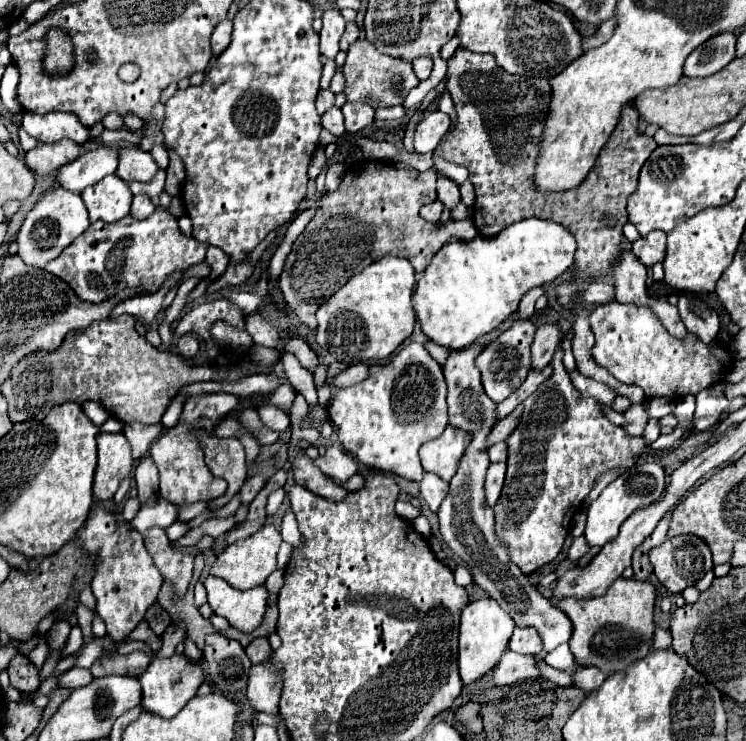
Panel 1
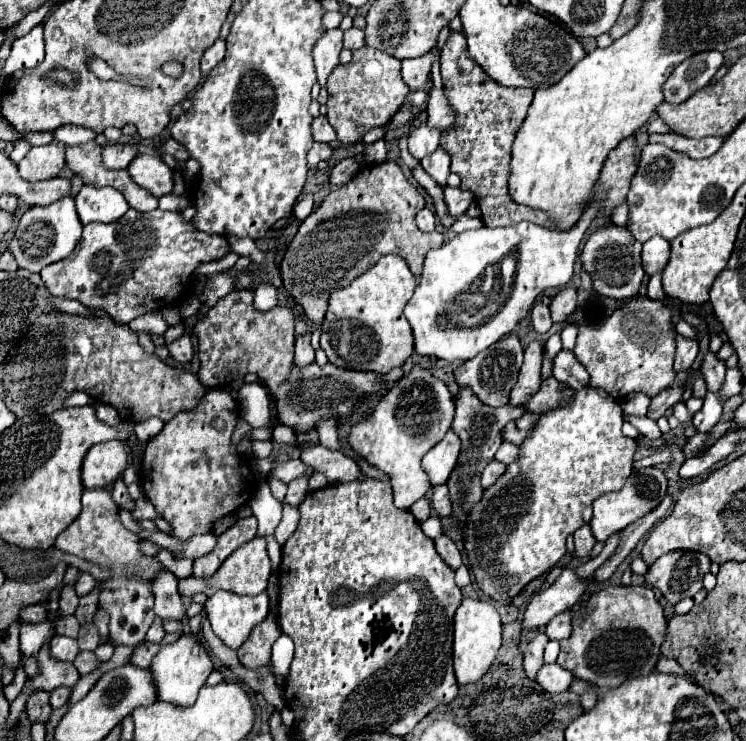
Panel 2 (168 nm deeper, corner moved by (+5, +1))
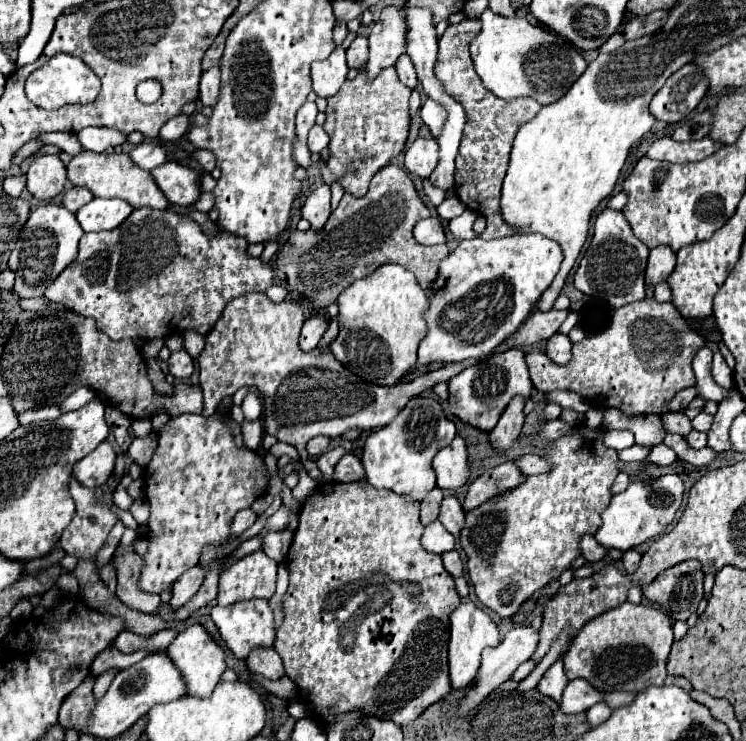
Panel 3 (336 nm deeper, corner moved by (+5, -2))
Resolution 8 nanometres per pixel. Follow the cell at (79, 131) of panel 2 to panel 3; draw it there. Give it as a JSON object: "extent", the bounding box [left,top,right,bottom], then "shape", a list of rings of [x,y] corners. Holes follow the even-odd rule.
{"extent":[77,127,127,153],"shape":[[[87,127],[87,129],[79,131],[77,137],[87,151],[97,151],[97,153],[107,151],[109,147],[123,145],[127,141],[125,133],[121,133],[117,129],[105,129],[105,127]]]}

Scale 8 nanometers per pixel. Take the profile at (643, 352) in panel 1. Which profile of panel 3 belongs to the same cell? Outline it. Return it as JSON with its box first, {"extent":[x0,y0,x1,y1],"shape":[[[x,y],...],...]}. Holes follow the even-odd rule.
{"extent":[525,299,705,417],"shape":[[[641,299],[635,303],[629,303],[621,309],[615,309],[611,325],[605,331],[599,331],[595,335],[585,337],[583,341],[573,345],[573,357],[567,365],[553,363],[543,351],[531,351],[525,355],[525,363],[531,375],[533,385],[541,391],[575,391],[581,397],[589,401],[597,401],[605,407],[615,407],[627,417],[637,415],[663,415],[669,411],[667,403],[687,387],[695,385],[695,375],[691,369],[691,361],[695,353],[705,345],[705,339],[695,333],[689,323],[681,317],[681,313],[675,309],[673,303],[659,303],[655,299]]]}

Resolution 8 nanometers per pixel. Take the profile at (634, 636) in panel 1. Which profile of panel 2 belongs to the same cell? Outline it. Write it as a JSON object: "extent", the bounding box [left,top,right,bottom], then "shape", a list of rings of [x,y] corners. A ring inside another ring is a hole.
{"extent":[557,584,667,690],"shape":[[[605,584],[593,592],[587,604],[573,606],[573,632],[561,642],[557,664],[573,676],[597,684],[601,690],[615,688],[631,676],[649,674],[659,658],[667,620],[649,586]]]}

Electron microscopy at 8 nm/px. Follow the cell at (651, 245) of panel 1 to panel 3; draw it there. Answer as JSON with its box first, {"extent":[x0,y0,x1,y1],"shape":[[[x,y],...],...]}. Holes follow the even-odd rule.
{"extent":[645,245,675,285],"shape":[[[659,245],[657,249],[651,249],[645,283],[657,285],[661,281],[667,281],[667,277],[673,273],[673,269],[675,269],[675,253],[669,247]]]}

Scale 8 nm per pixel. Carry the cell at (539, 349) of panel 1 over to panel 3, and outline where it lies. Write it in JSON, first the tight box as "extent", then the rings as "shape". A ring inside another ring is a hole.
{"extent":[489,397,525,451],"shape":[[[515,397],[509,403],[509,407],[505,409],[505,413],[501,415],[495,429],[489,433],[489,443],[491,443],[493,451],[505,451],[505,449],[513,447],[513,443],[521,435],[521,427],[523,427],[523,421],[525,421],[523,405],[525,405],[525,401]]]}

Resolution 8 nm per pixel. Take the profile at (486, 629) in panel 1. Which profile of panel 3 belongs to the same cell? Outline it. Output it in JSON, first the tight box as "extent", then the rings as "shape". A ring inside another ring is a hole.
{"extent":[449,601,501,689],"shape":[[[463,601],[449,617],[451,623],[451,635],[449,635],[449,679],[453,681],[453,689],[465,689],[471,685],[471,681],[477,675],[477,669],[481,665],[481,651],[485,647],[497,647],[501,643],[499,639],[499,629],[491,621],[491,617],[481,611],[475,603]]]}

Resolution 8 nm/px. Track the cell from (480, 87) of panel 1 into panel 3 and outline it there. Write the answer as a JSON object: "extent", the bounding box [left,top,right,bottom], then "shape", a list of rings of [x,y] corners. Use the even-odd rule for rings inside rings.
{"extent":[435,19,541,239],"shape":[[[465,19],[457,25],[449,25],[439,41],[439,55],[435,63],[435,75],[445,87],[447,95],[453,95],[457,103],[465,109],[465,129],[463,139],[457,155],[457,169],[455,169],[455,193],[457,197],[467,205],[467,209],[473,209],[475,213],[485,215],[487,227],[481,233],[483,239],[497,239],[513,235],[515,231],[505,225],[499,211],[499,197],[501,197],[501,183],[505,177],[505,171],[509,167],[509,155],[513,147],[515,133],[521,125],[525,125],[529,119],[535,117],[535,113],[541,109],[541,105],[535,99],[515,99],[515,103],[507,103],[493,95],[485,85],[481,83],[479,75],[475,73],[473,61],[469,57],[469,43],[473,41],[473,35],[481,31],[479,19]]]}

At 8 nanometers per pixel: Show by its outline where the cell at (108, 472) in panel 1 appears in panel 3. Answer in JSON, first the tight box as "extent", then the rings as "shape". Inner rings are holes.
{"extent":[73,441,117,489],"shape":[[[105,441],[93,453],[89,453],[87,457],[83,457],[81,461],[75,463],[73,475],[77,477],[77,481],[83,487],[89,487],[89,489],[99,487],[99,485],[107,483],[107,479],[111,477],[115,459],[117,459],[117,453],[113,451],[111,443]]]}

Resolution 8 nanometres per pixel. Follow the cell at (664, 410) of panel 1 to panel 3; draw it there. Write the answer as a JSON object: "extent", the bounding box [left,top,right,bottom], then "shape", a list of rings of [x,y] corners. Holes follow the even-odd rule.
{"extent":[691,411,713,433],"shape":[[[701,411],[691,423],[693,423],[693,429],[697,429],[697,431],[705,431],[705,433],[707,433],[707,431],[711,429],[711,425],[713,425],[713,415]]]}

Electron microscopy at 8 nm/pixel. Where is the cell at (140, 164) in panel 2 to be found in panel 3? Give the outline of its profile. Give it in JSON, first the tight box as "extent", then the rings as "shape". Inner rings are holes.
{"extent":[151,163,201,207],"shape":[[[165,163],[153,169],[151,175],[173,205],[189,207],[201,195],[201,171],[179,163]]]}

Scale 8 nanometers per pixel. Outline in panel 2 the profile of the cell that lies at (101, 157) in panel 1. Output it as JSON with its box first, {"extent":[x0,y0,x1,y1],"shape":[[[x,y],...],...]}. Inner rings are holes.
{"extent":[101,144,137,170],"shape":[[[107,144],[103,146],[101,158],[103,158],[103,166],[107,170],[121,170],[127,168],[129,162],[135,158],[137,150],[131,144]]]}

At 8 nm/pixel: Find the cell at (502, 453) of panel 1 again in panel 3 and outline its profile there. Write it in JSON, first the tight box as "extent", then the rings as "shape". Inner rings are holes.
{"extent":[515,455,549,475],"shape":[[[521,455],[515,459],[515,463],[525,475],[539,475],[549,469],[549,463],[545,463],[545,459],[541,459],[539,455]]]}

